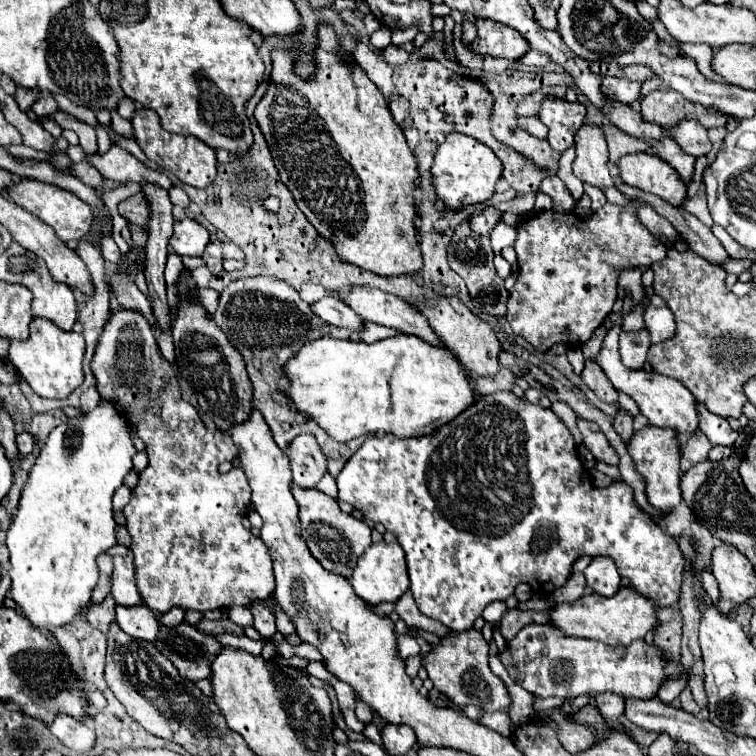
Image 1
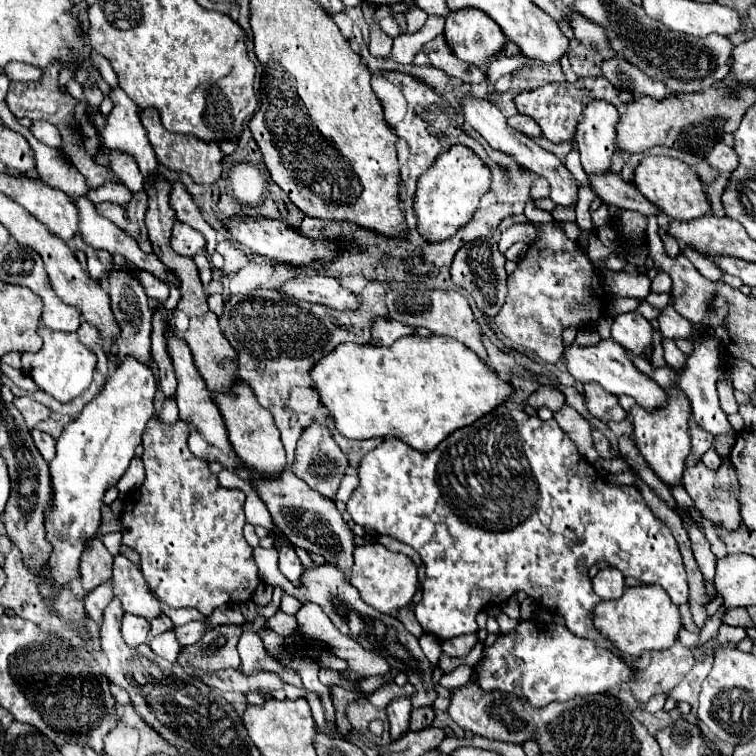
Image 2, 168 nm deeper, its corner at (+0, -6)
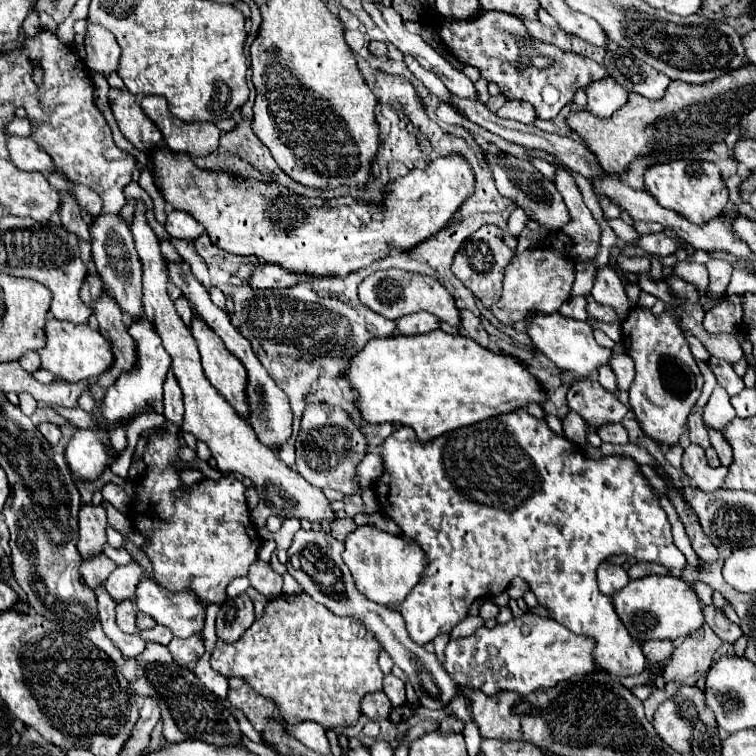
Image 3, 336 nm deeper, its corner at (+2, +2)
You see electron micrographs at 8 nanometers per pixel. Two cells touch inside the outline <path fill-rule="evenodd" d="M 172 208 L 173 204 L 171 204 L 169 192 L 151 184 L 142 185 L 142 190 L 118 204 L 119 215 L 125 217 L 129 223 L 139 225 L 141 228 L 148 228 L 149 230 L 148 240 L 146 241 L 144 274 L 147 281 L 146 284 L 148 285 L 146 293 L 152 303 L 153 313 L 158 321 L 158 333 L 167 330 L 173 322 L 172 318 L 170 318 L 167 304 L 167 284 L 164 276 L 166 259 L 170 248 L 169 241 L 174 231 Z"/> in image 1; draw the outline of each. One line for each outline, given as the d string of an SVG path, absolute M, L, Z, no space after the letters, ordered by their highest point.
M146 184L142 185L142 192L146 195L146 200L149 200L150 208L150 221L148 224L148 240L146 241L146 264L145 268L145 279L148 288L146 290L148 299L151 301L153 306L153 313L158 321L158 333L167 330L173 322L170 318L169 307L167 304L167 284L164 276L164 269L166 266L166 259L168 256L168 250L170 248L169 241L173 236L174 231L174 219L172 214L173 204L171 204L169 192L154 185Z
M142 190L134 193L118 204L119 215L125 217L129 223L148 228L150 221L149 200Z

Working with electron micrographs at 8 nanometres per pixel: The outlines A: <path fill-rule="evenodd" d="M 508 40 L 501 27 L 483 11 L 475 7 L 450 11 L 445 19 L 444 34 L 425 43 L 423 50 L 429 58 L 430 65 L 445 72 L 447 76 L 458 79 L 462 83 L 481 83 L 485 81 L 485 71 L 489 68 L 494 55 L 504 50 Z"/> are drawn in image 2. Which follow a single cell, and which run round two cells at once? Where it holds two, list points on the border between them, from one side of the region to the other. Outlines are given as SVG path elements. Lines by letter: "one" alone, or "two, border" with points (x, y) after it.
A: two, border (444, 34), (445, 42), (462, 60), (476, 64), (484, 71)

